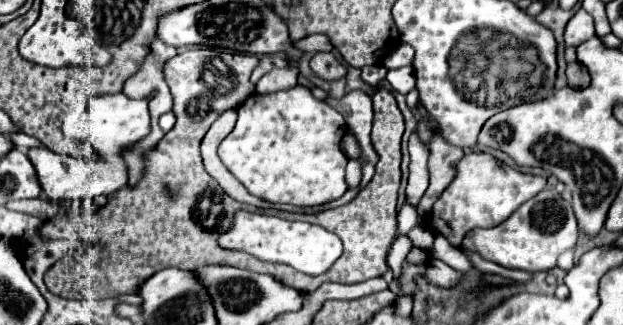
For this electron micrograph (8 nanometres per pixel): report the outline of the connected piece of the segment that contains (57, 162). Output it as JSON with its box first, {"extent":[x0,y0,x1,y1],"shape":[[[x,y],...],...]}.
{"extent":[28,92,150,200],"shape":[[[118,92],[110,96],[92,98],[82,116],[80,126],[82,126],[80,142],[90,142],[94,146],[94,150],[100,156],[98,162],[92,162],[82,156],[74,158],[68,154],[56,154],[46,146],[28,150],[28,158],[36,168],[42,192],[50,200],[68,200],[68,198],[92,200],[94,196],[110,194],[112,190],[122,188],[122,184],[128,182],[128,172],[124,160],[120,158],[120,150],[128,148],[130,142],[142,140],[150,132],[150,114],[146,102],[126,98],[122,92]]]}

